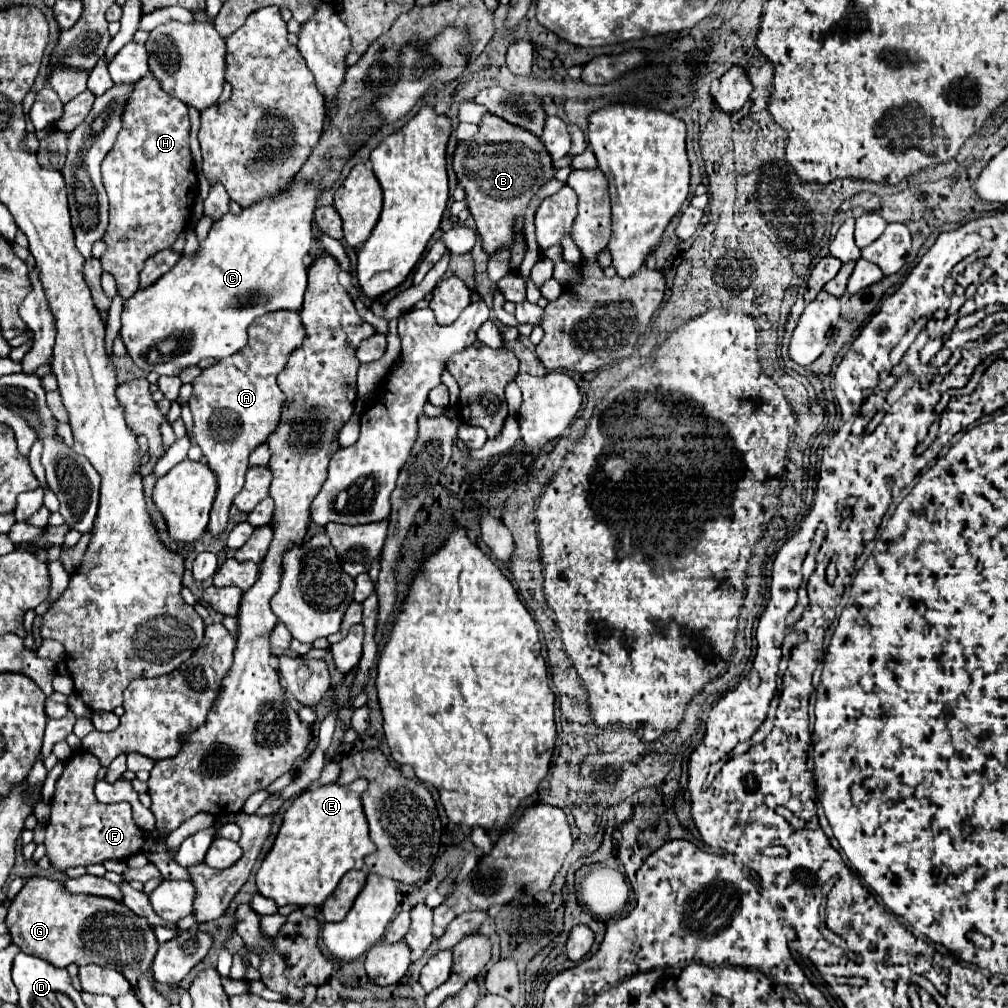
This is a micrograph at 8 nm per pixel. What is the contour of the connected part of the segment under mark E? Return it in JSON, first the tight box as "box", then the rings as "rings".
{"box":[256,780,376,906],"rings":[[[356,780],[348,786],[338,786],[338,784],[328,784],[328,786],[318,786],[314,790],[302,792],[286,810],[282,818],[282,826],[276,834],[274,846],[266,854],[260,870],[256,872],[256,886],[258,892],[264,898],[270,898],[276,902],[276,906],[320,906],[338,886],[340,878],[348,870],[362,870],[364,868],[364,858],[376,850],[368,836],[368,824],[360,806],[360,794],[366,788],[366,780]]]}

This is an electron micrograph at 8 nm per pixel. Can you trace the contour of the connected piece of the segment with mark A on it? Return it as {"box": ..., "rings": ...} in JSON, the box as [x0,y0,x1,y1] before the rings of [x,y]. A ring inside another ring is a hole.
{"box":[188,310,304,536],"rings":[[[286,310],[264,314],[248,328],[248,344],[244,350],[204,368],[192,382],[194,390],[188,406],[194,416],[194,428],[190,440],[200,446],[210,468],[218,474],[218,494],[212,504],[208,524],[208,532],[212,536],[220,536],[226,528],[228,510],[234,496],[244,486],[244,474],[250,468],[250,452],[264,444],[280,422],[284,394],[276,378],[286,368],[288,356],[302,344],[302,340],[304,326],[298,314]]]}

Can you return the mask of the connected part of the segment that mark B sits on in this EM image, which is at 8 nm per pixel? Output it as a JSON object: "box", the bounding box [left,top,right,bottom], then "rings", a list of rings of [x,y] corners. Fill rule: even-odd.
{"box":[452,114,554,268],"rings":[[[484,114],[480,124],[478,124],[478,134],[470,140],[464,140],[458,144],[458,148],[454,150],[452,156],[452,168],[456,172],[456,178],[460,182],[460,186],[466,192],[466,204],[468,210],[476,222],[476,230],[482,238],[482,246],[486,254],[494,254],[496,250],[500,250],[504,244],[512,244],[512,268],[518,268],[526,248],[522,244],[524,240],[524,210],[528,206],[528,202],[532,200],[532,194],[536,194],[536,190],[554,178],[554,168],[552,168],[552,158],[546,152],[544,144],[534,136],[528,134],[526,130],[520,130],[508,122],[504,122],[502,118],[496,118],[494,114]]]}

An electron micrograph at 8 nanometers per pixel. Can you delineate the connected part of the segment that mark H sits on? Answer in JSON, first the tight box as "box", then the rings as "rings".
{"box":[100,74,198,302],"rings":[[[152,74],[140,78],[126,100],[120,134],[102,162],[110,222],[102,238],[108,250],[100,256],[100,264],[104,272],[116,276],[117,291],[124,302],[138,290],[138,274],[144,262],[156,252],[170,248],[192,216],[198,178],[188,134],[188,106],[164,94]]]}

